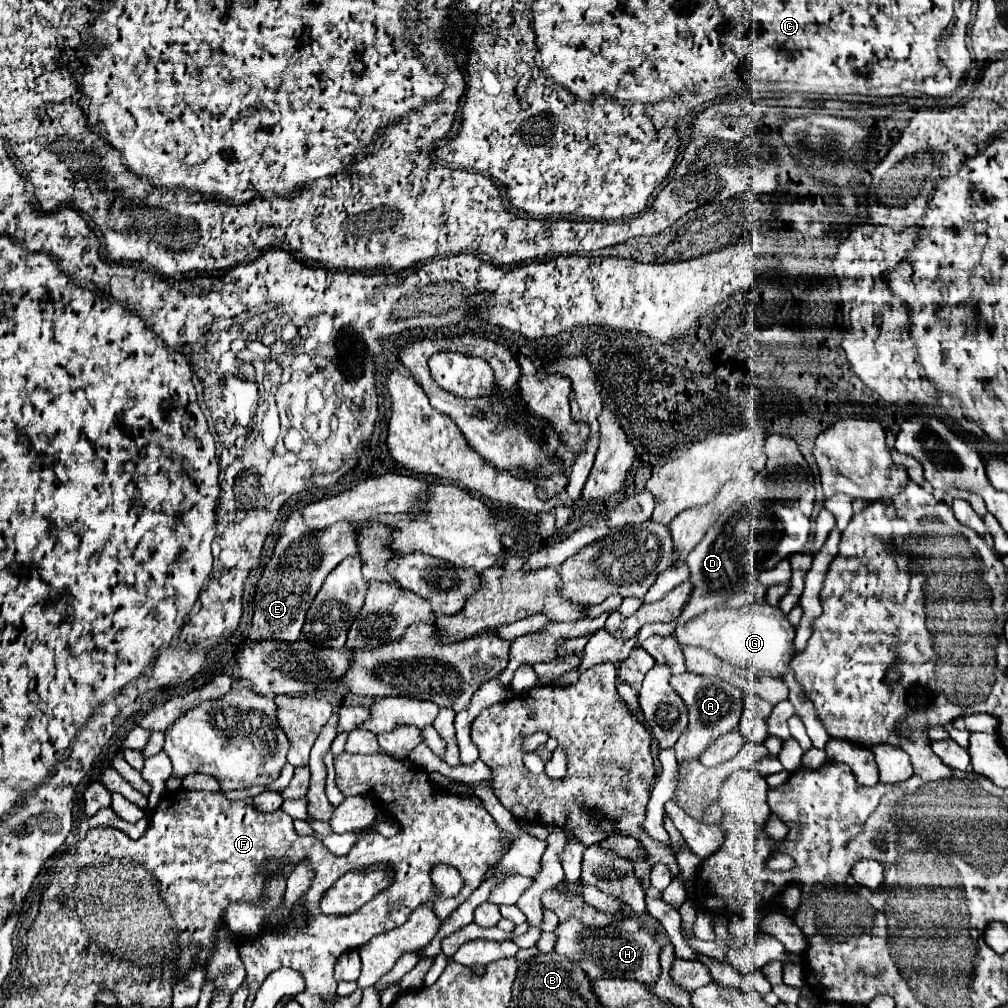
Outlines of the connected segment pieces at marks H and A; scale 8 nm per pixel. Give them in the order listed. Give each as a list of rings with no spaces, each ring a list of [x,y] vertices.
[[[569,919],[557,925],[555,935],[557,935],[555,953],[577,963],[591,981],[595,981],[599,973],[599,977],[635,979],[651,987],[661,975],[661,965],[659,965],[661,945],[653,929],[641,929],[637,933],[613,933],[603,927],[587,927],[577,919]]]
[[[681,673],[681,675],[671,675],[669,683],[679,693],[679,697],[685,701],[685,705],[689,709],[689,727],[675,743],[675,755],[681,765],[681,763],[687,763],[689,759],[699,759],[699,755],[709,745],[713,745],[715,739],[737,729],[737,723],[739,723],[739,717],[743,711],[743,697],[737,687],[733,687],[731,683],[727,683],[719,677]]]

